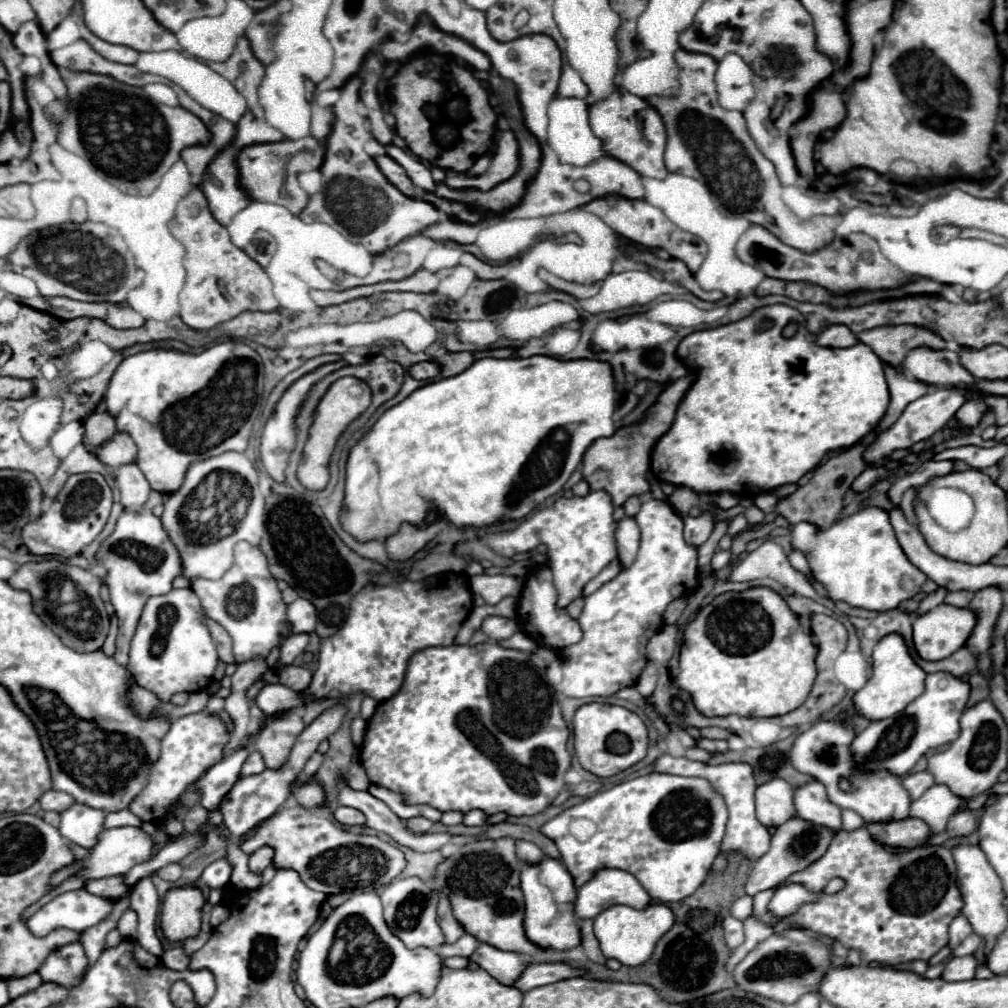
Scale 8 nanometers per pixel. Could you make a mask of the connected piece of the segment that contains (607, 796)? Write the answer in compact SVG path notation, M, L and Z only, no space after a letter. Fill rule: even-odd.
M648 773L624 781L608 791L596 793L594 797L564 809L546 825L540 827L540 833L552 839L562 855L568 859L568 873L574 879L576 889L588 883L600 869L622 869L632 873L642 887L650 893L654 901L672 903L690 897L706 879L716 855L720 853L720 843L724 839L728 809L724 797L714 791L712 783L702 777L680 777L668 773Z

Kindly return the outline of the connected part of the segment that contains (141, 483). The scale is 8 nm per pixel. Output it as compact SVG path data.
M126 465L120 467L116 473L116 483L120 489L120 503L124 509L138 509L144 507L144 503L148 501L150 495L150 485L146 481L146 477L142 475L142 471L138 469L138 465Z

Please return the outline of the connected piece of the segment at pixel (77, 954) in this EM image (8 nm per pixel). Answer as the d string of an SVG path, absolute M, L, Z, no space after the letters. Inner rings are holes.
M70 943L52 951L44 965L40 967L40 977L44 983L54 983L66 989L72 989L82 983L84 973L88 971L88 959L80 943Z

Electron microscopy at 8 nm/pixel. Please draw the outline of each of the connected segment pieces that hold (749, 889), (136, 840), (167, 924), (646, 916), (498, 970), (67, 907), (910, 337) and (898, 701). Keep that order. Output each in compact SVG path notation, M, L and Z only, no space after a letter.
M798 817L786 821L782 827L778 827L772 835L772 843L770 843L770 851L766 855L762 855L758 859L758 863L754 865L748 883L746 883L746 895L754 897L760 891L772 889L778 883L786 881L792 873L806 869L810 863L814 863L816 859L820 859L826 853L826 847L830 845L834 833L826 831L826 827L818 827L812 823L806 823Z
M142 827L106 829L98 837L98 843L90 849L88 861L82 861L82 867L80 867L78 873L82 873L84 879L100 879L100 877L110 877L110 875L124 875L134 865L152 859L154 847L156 847L156 841L148 833L144 833Z
M194 885L170 889L162 903L160 929L170 943L182 943L200 933L204 897Z
M614 905L606 911L602 911L594 919L594 935L600 943L600 949L602 949L604 957L618 959L622 965L638 967L638 965L644 965L650 959L658 939L672 925L674 925L674 915L666 905L650 905L642 911L626 907L626 905Z
M482 943L478 947L478 951L474 951L470 961L478 963L484 971L488 971L498 983L502 983L506 987L514 987L514 983L520 979L522 971L528 967L528 963L524 963L522 955L500 951L486 943Z
M84 889L68 891L38 909L28 919L28 929L38 937L44 937L58 927L82 933L84 929L106 919L112 911L112 905L112 901L90 895Z
M878 327L862 331L856 337L860 343L868 345L882 363L892 367L902 367L906 355L916 347L928 347L932 351L960 351L958 343L946 343L938 339L938 335L934 335L932 331L920 327Z
M886 635L872 653L872 677L868 683L854 693L852 705L856 715L862 715L870 721L880 721L894 717L898 711L902 711L910 701L914 701L924 687L926 673L914 663L914 659L908 653L908 647L900 635Z

